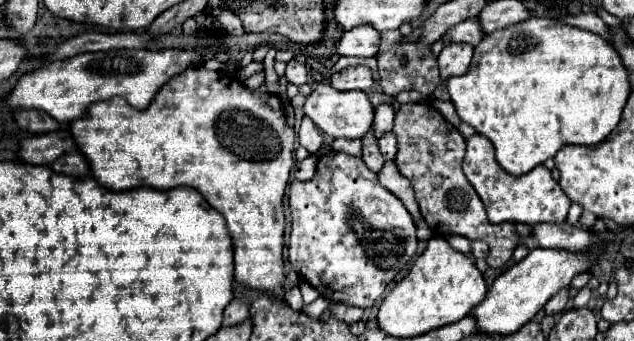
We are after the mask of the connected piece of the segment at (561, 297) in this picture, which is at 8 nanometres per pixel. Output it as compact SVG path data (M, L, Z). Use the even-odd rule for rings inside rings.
M569 286L563 288L563 292L555 294L547 304L545 304L545 314L559 314L561 310L565 310L569 302Z

